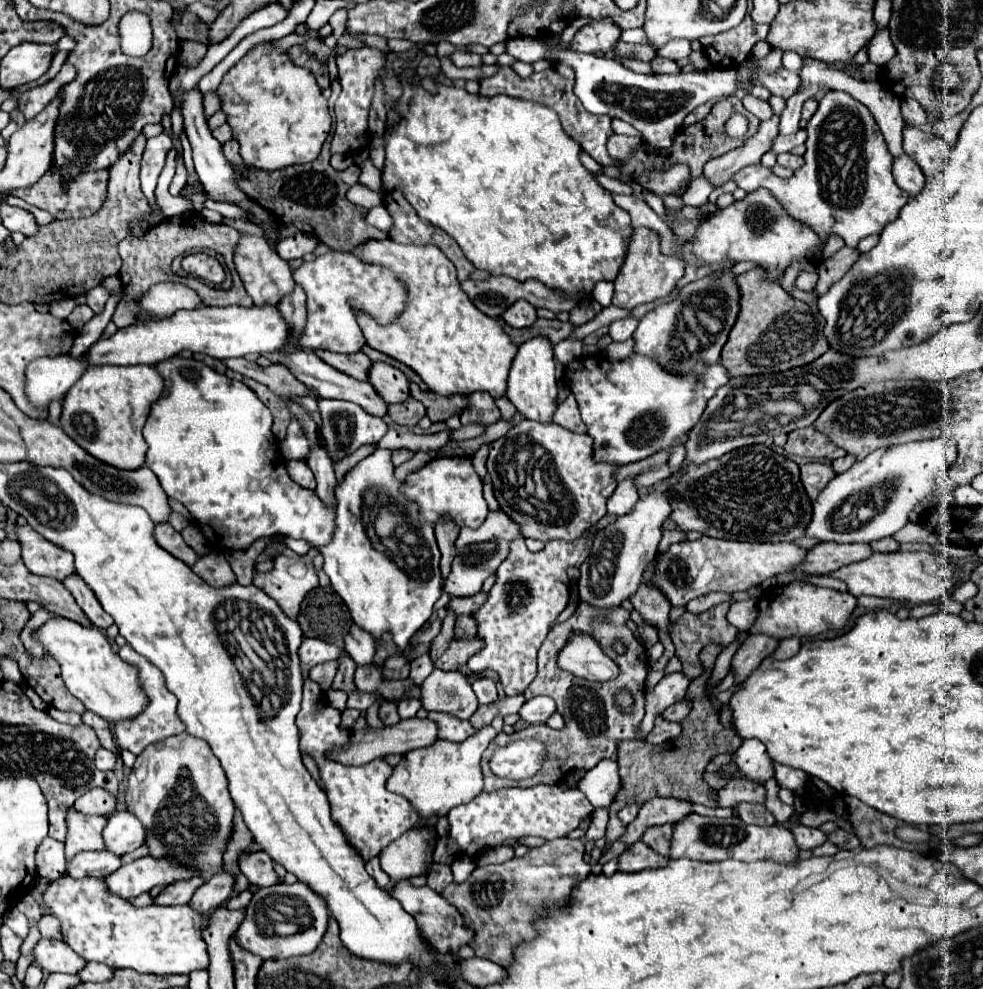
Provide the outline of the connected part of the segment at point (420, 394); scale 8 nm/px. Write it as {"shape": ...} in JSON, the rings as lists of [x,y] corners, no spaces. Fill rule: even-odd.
{"shape":[[[411,383],[411,397],[421,401],[427,409],[427,417],[437,423],[437,421],[447,421],[451,415],[461,415],[467,409],[467,399],[465,397],[443,397],[431,391],[421,391],[419,385]]]}

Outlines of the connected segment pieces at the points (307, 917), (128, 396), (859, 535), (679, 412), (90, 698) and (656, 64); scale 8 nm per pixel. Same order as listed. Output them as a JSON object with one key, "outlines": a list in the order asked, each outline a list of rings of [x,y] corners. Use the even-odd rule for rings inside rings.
{"outlines":[[[[275,885],[275,887],[265,887],[257,889],[253,893],[253,899],[247,907],[247,915],[243,923],[239,925],[235,937],[239,945],[255,955],[261,955],[263,959],[283,959],[283,957],[295,957],[295,955],[307,955],[315,951],[319,941],[323,939],[327,931],[327,921],[329,921],[329,909],[323,897],[319,897],[313,889],[307,885]],[[277,911],[281,915],[279,921],[283,923],[295,923],[299,925],[301,933],[293,935],[277,935],[275,933],[275,919],[271,919],[269,913]]],[[[93,365],[67,391],[63,401],[63,431],[99,461],[117,469],[139,469],[145,465],[147,443],[141,435],[151,405],[161,397],[165,381],[151,365]]],[[[935,437],[873,451],[865,459],[857,461],[849,471],[829,481],[829,485],[813,503],[813,519],[807,527],[807,535],[835,543],[871,543],[875,539],[883,539],[897,533],[901,527],[907,525],[909,513],[915,509],[915,505],[919,505],[939,487],[939,481],[947,475],[947,469],[955,463],[955,459],[957,443],[951,437]],[[881,483],[891,483],[883,511],[879,511],[867,523],[861,523],[855,515],[841,517],[841,507],[847,503],[849,497],[861,491],[869,491],[871,487],[879,487]]],[[[639,353],[623,361],[583,355],[567,365],[565,377],[577,399],[587,433],[595,441],[595,459],[615,465],[629,465],[669,449],[697,425],[707,401],[729,381],[721,361],[713,365],[699,361],[691,375],[685,377],[669,373],[655,359]]],[[[55,615],[37,631],[37,639],[43,643],[45,651],[59,661],[63,681],[71,695],[83,701],[89,711],[97,713],[109,725],[135,719],[147,707],[147,697],[139,683],[139,671],[113,653],[107,637],[99,629],[89,629]]],[[[659,55],[651,61],[651,65],[653,65],[653,71],[655,71],[655,73],[679,73],[679,71],[681,71],[681,67],[679,67],[675,61],[663,59],[663,57],[659,57]]]]}

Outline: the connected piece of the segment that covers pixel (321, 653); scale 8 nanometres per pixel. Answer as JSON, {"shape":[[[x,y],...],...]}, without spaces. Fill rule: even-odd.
{"shape":[[[303,639],[299,657],[303,663],[303,671],[307,673],[311,667],[325,663],[325,661],[337,661],[345,651],[333,643],[327,643],[323,639]]]}

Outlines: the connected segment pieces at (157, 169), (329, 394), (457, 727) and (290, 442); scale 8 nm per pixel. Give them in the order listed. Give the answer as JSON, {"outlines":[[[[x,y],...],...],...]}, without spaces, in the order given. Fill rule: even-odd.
{"outlines":[[[[161,133],[147,141],[147,147],[145,147],[145,153],[141,159],[141,189],[143,189],[143,195],[147,197],[151,209],[155,209],[153,191],[157,185],[157,177],[163,171],[163,165],[165,165],[165,159],[167,159],[167,153],[171,151],[171,147],[173,147],[173,143],[171,143],[169,135]]],[[[273,351],[273,353],[263,353],[263,355],[271,363],[275,363],[275,365],[285,365],[295,375],[297,381],[301,381],[309,391],[313,391],[321,399],[345,399],[345,401],[353,401],[353,403],[361,405],[373,417],[385,417],[387,415],[389,403],[385,403],[379,397],[379,393],[375,391],[375,387],[371,383],[357,381],[357,379],[351,379],[345,373],[339,373],[337,369],[333,369],[331,365],[327,365],[323,359],[319,359],[313,351],[297,351],[297,353],[279,353],[279,351]]],[[[429,713],[427,715],[439,729],[437,739],[445,739],[445,741],[465,741],[467,737],[471,737],[473,733],[477,733],[477,729],[469,723],[469,721],[455,721],[453,717],[447,717],[447,713]]],[[[293,417],[289,427],[287,427],[287,439],[281,443],[281,451],[287,459],[297,459],[297,461],[307,461],[311,453],[311,441],[305,437],[301,423]]]]}

